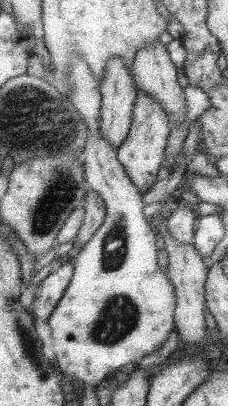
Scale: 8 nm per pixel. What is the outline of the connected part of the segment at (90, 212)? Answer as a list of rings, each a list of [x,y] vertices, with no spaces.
[[[88,188],[81,206],[84,216],[81,228],[73,240],[74,248],[82,248],[84,244],[87,244],[101,224],[105,222],[105,204],[90,188]]]

